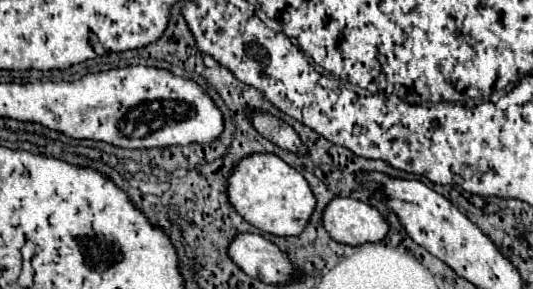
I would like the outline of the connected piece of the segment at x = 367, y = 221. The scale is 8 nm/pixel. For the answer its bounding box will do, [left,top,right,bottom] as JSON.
[324,197,390,247]

